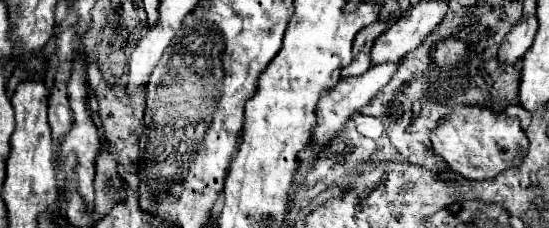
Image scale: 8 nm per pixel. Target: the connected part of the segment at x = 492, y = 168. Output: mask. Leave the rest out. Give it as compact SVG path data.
M457 106L449 116L439 122L439 128L431 134L433 150L443 158L453 172L467 180L489 180L515 164L521 164L529 140L521 128L519 118L507 114L493 114L483 108Z

